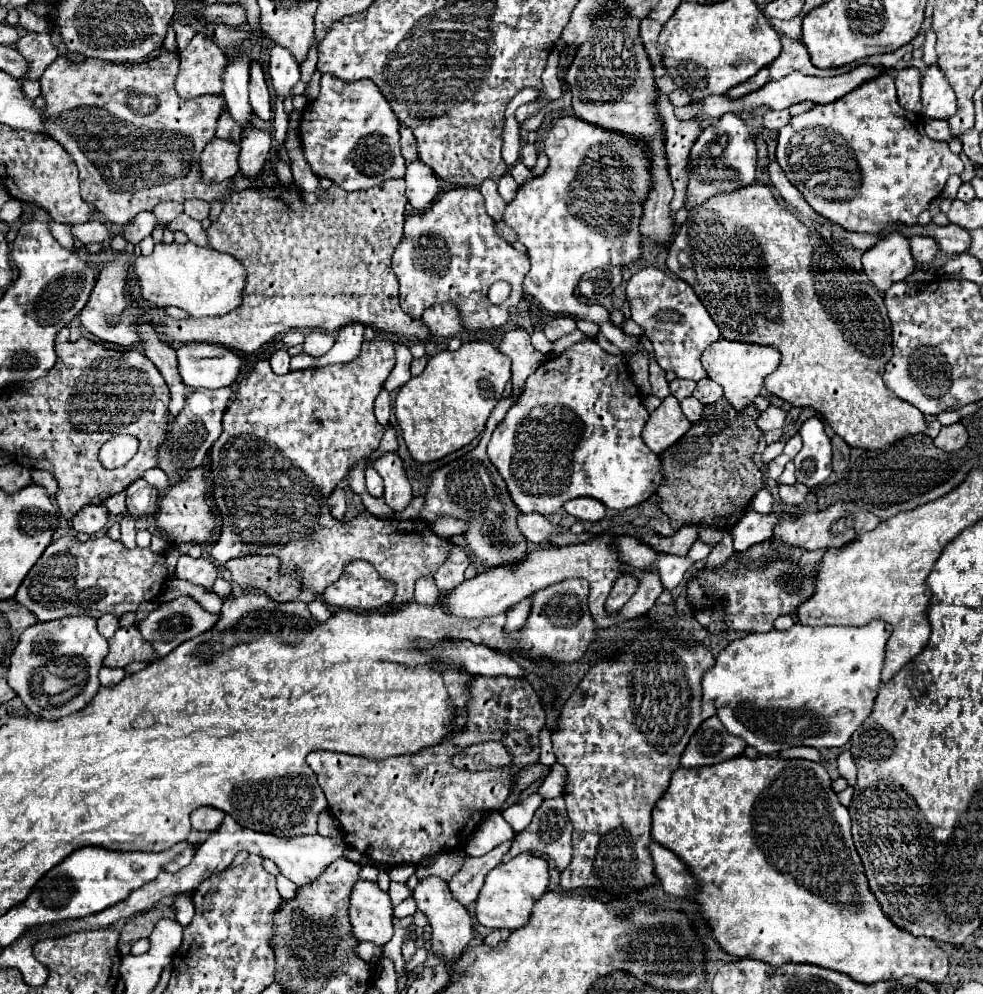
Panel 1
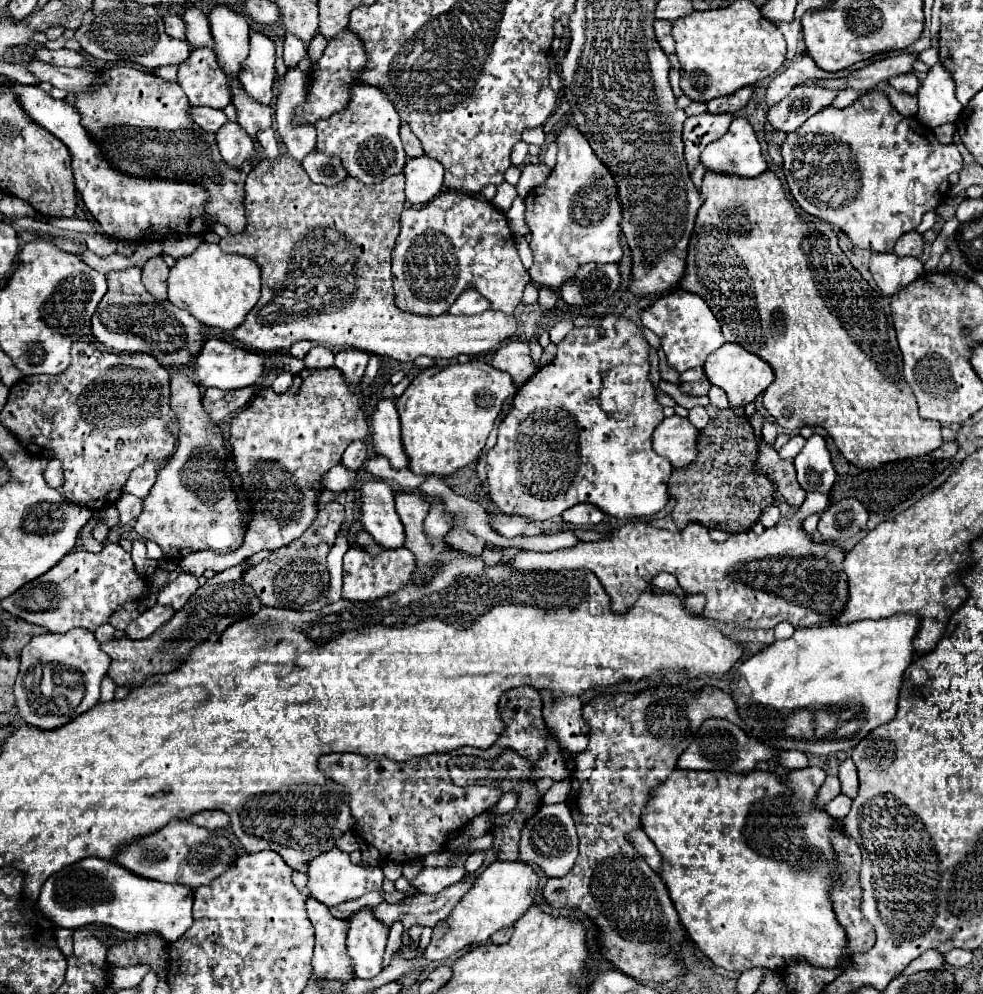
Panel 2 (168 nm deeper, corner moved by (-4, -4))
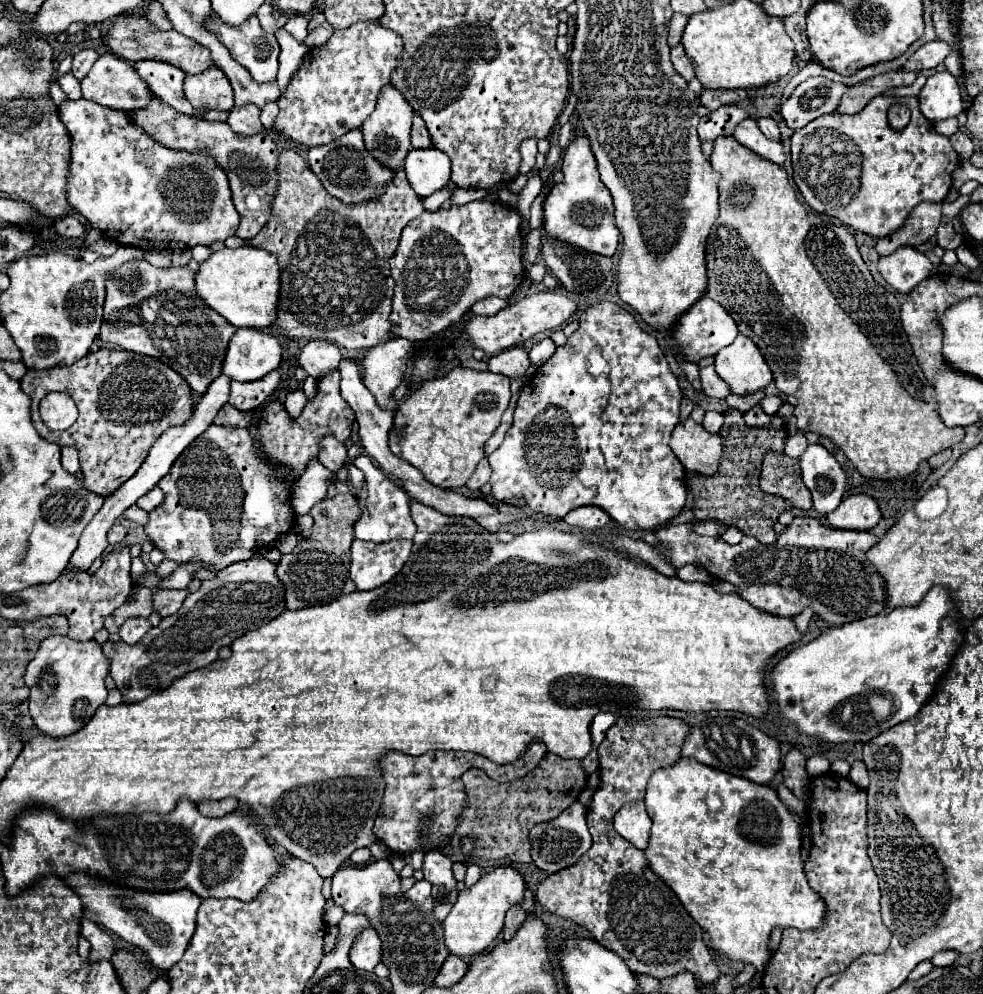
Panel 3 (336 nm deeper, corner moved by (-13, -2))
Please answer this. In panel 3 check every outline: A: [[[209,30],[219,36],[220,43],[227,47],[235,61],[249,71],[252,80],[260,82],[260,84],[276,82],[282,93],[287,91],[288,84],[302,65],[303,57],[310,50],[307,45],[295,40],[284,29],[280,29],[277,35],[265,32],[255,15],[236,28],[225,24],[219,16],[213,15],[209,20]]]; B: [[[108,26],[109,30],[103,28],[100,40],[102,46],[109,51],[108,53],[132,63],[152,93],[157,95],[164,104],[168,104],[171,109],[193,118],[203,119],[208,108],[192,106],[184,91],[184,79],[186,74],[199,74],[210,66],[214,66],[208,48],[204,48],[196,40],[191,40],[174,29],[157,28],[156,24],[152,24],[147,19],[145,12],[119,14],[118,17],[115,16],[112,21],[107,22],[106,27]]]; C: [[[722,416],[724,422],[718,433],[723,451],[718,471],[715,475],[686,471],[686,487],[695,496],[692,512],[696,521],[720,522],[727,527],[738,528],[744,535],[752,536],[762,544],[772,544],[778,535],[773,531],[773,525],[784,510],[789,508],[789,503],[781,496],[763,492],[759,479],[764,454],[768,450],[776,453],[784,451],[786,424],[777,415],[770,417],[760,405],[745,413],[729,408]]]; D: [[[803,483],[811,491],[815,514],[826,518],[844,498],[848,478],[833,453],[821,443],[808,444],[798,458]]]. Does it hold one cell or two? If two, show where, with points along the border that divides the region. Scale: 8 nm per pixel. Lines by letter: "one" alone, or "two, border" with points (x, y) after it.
A: two, border (276, 35), (276, 42), (279, 46), (276, 81)
B: two, border (135, 65), (139, 60), (156, 59), (175, 65), (186, 73)
C: two, border (743, 413), (743, 419), (749, 426), (759, 425), (767, 427), (771, 417)
D: one

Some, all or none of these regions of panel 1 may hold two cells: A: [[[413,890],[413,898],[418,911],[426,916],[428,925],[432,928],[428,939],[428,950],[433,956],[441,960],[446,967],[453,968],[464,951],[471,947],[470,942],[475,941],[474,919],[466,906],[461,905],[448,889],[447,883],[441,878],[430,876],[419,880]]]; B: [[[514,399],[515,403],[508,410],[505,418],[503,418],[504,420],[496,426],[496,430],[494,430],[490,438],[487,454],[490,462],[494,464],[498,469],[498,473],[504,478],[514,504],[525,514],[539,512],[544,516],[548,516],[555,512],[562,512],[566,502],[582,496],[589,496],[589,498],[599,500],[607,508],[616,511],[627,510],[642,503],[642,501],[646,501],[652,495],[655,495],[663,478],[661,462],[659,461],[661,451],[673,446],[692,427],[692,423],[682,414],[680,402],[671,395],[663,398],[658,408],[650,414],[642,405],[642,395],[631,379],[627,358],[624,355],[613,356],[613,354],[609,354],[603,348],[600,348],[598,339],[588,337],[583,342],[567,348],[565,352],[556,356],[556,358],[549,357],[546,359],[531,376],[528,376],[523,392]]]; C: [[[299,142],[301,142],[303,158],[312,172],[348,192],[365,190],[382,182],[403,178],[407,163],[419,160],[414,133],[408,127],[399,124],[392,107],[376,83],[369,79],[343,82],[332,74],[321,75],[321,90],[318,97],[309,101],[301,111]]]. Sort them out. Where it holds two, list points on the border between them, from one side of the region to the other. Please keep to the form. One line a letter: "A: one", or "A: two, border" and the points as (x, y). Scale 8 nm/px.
A: one
B: two, border (650, 414), (641, 429), (640, 437), (658, 455)
C: two, border (400, 124), (398, 128), (398, 143), (401, 155), (407, 162)

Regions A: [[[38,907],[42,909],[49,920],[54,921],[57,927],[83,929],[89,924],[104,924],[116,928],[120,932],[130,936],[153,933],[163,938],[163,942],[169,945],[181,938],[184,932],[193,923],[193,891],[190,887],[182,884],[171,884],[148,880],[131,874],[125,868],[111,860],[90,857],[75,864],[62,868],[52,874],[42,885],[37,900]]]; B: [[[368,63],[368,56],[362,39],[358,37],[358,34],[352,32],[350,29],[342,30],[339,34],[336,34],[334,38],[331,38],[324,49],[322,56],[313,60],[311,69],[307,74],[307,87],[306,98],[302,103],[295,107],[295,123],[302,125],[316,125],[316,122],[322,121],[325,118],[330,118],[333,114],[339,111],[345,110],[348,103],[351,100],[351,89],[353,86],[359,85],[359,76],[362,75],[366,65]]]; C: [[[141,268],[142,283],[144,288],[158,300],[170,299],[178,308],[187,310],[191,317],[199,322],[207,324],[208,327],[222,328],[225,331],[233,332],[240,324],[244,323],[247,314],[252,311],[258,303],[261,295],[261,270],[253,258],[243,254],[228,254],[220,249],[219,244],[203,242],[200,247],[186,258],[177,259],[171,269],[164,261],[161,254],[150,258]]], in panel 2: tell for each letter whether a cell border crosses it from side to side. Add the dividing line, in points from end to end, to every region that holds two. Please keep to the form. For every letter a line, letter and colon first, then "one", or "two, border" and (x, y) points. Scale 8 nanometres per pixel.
A: one
B: one
C: two, border (171, 269), (166, 279), (166, 296), (168, 298)

